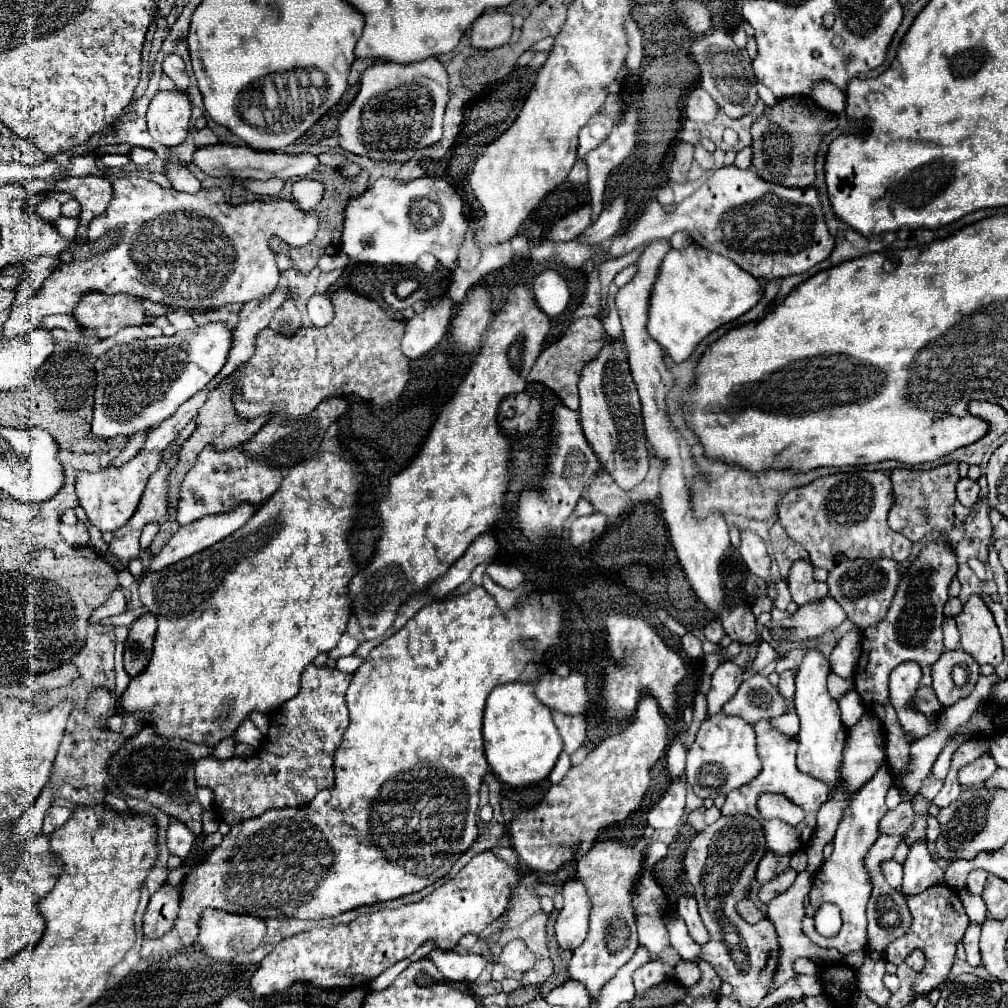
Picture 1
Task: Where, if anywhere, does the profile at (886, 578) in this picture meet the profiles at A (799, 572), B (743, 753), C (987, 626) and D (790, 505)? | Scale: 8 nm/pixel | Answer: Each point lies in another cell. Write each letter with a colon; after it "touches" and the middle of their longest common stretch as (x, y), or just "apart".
A: touches (827, 589)
B: apart
C: apart
D: touches (865, 558)

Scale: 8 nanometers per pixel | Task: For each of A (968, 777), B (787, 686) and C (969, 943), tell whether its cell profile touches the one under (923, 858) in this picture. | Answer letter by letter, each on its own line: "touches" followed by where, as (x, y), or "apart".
A: apart
B: apart
C: apart

